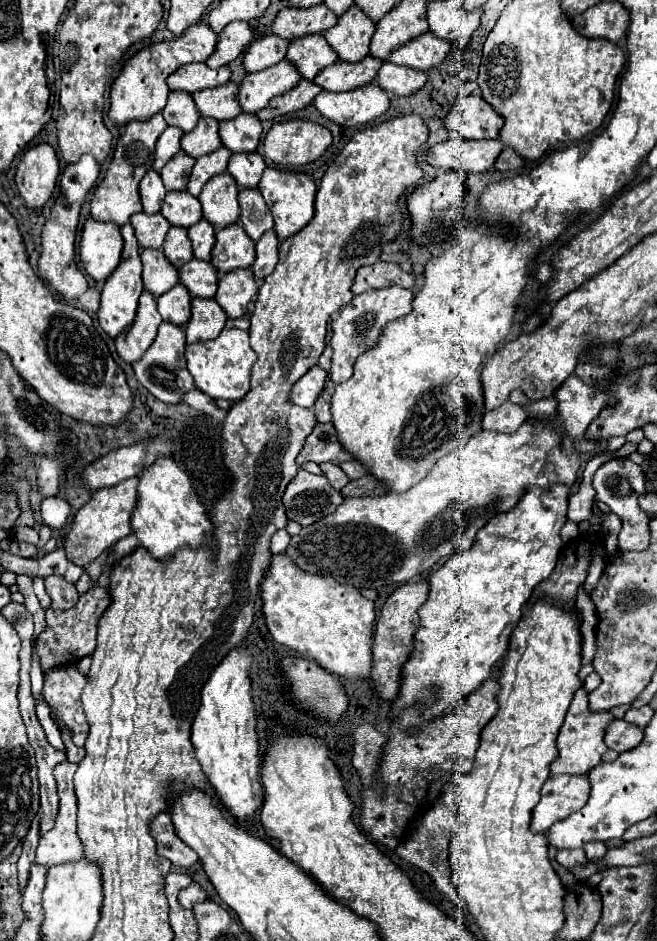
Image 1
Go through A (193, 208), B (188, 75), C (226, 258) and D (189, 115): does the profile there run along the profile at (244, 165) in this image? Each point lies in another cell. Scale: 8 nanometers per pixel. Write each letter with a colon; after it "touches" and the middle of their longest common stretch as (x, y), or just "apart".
A: apart
B: apart
C: apart
D: apart

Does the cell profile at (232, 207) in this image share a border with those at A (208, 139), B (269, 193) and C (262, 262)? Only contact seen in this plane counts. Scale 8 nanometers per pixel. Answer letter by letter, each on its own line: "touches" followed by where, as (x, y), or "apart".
A: apart
B: apart
C: apart

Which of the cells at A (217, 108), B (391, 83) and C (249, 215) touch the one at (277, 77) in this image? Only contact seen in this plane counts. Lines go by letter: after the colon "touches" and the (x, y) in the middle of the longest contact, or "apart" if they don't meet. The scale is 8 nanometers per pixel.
A: touches (238, 100)
B: apart
C: apart

